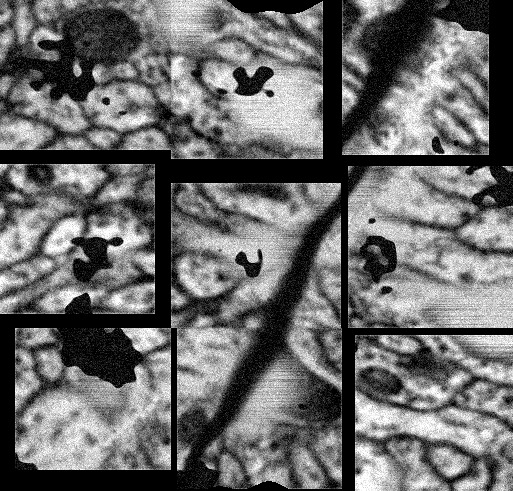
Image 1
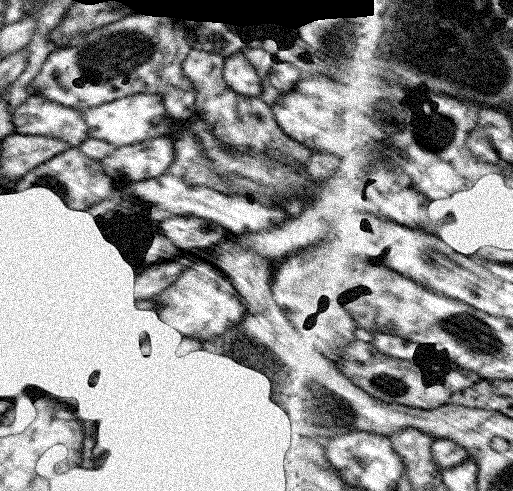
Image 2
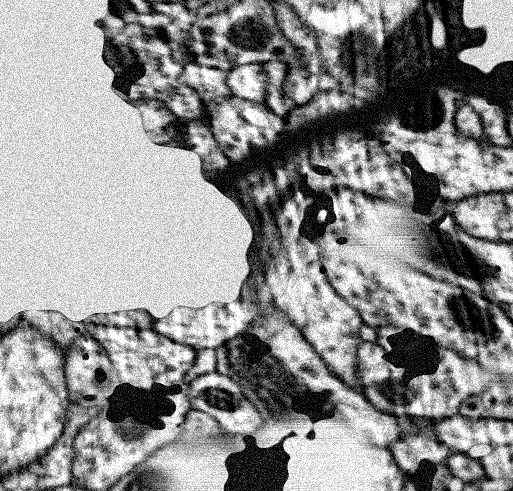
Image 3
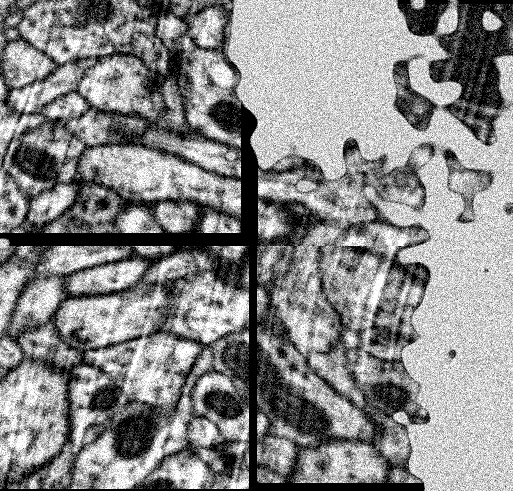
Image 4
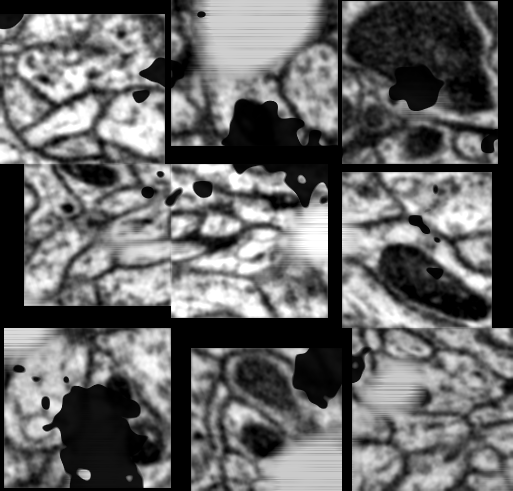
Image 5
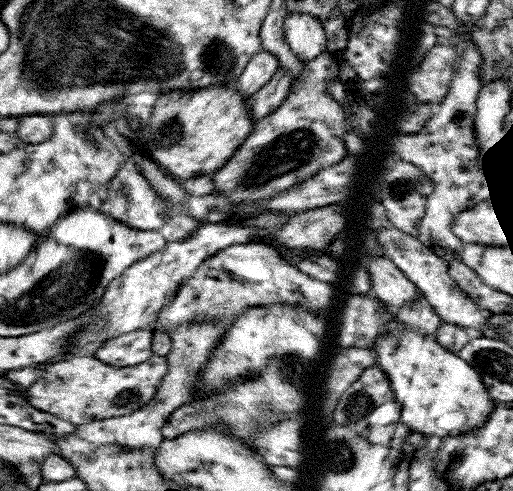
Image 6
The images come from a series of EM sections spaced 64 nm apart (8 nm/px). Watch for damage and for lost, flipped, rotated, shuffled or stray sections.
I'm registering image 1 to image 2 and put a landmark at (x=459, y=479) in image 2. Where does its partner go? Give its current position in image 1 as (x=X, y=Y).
(x=469, y=489)

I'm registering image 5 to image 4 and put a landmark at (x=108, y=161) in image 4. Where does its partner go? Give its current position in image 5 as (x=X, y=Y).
(x=170, y=169)

